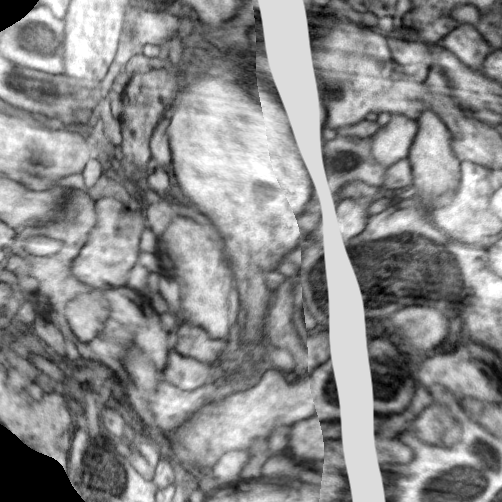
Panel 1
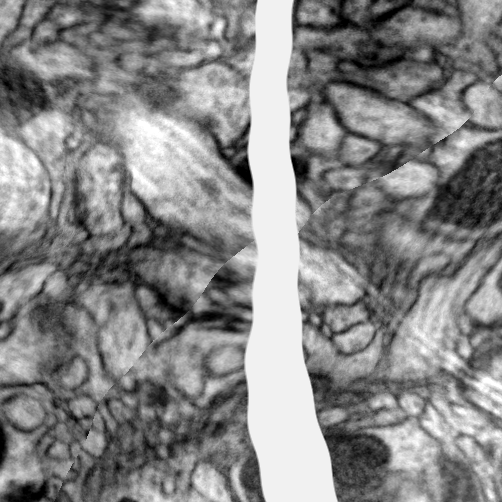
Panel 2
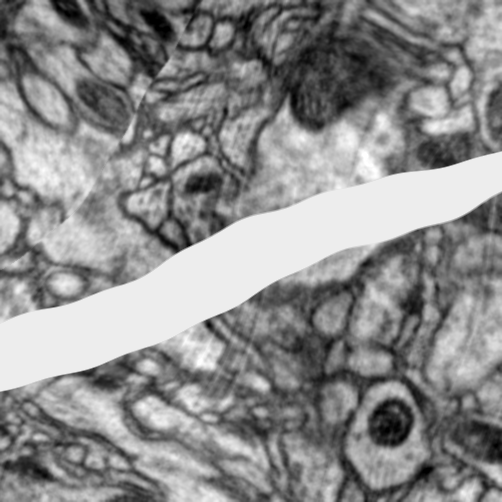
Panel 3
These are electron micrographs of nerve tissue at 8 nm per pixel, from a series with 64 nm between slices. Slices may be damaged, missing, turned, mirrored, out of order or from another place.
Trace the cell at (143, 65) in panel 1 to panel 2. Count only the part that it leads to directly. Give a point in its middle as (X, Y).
(71, 172)

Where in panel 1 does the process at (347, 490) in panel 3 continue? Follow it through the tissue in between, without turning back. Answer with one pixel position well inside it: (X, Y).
(15, 266)

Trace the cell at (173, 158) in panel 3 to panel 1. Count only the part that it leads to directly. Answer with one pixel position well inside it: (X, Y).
(392, 141)

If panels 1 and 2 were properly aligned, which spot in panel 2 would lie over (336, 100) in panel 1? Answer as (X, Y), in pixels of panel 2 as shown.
(215, 126)

